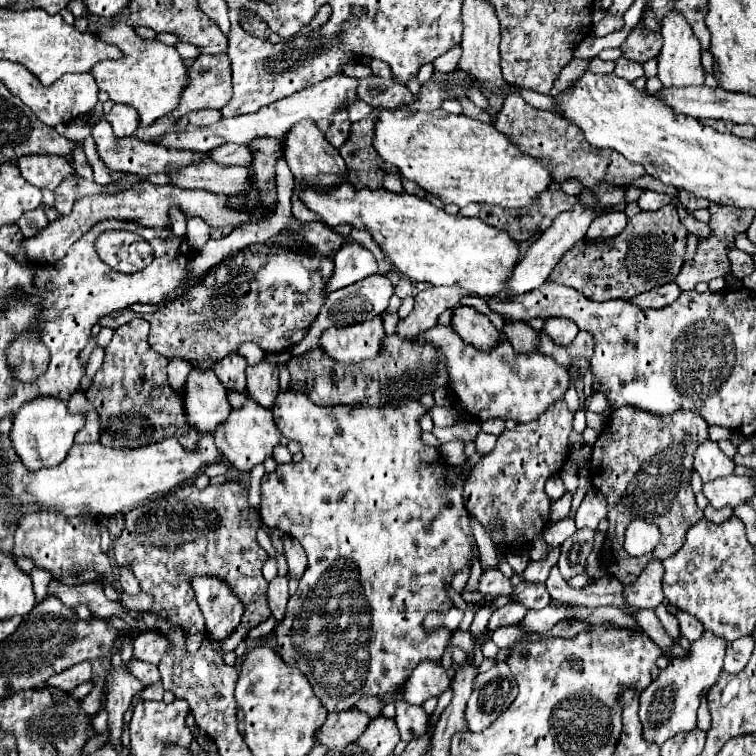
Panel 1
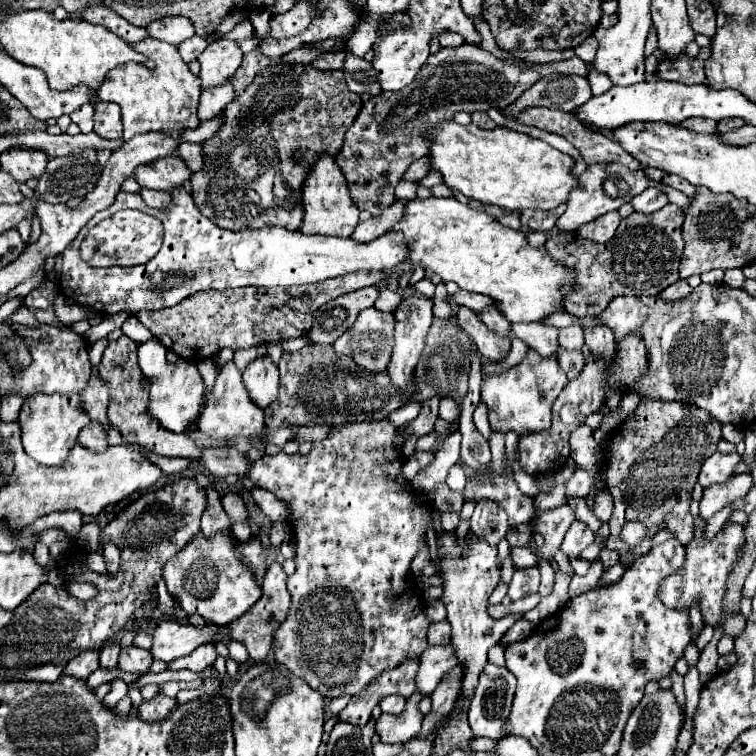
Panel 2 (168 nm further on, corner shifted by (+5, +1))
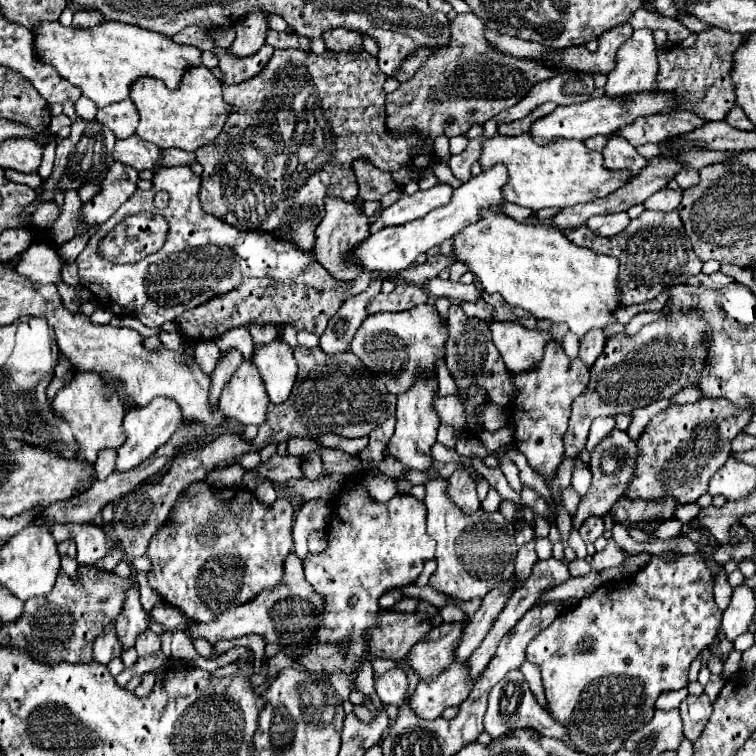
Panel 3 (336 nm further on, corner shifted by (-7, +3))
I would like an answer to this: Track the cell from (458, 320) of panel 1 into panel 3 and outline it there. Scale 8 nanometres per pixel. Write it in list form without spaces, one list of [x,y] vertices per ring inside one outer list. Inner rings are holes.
[[[490,322],[490,332],[492,332],[492,340],[494,340],[508,372],[526,372],[528,368],[534,368],[542,360],[544,344],[552,338],[550,332],[528,330],[516,322]]]

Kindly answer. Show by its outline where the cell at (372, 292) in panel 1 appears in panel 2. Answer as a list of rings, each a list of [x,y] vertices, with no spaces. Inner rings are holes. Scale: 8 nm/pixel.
[[[364,288],[344,294],[316,310],[312,318],[312,328],[308,332],[314,344],[334,344],[356,320],[356,316],[374,304],[378,288]]]

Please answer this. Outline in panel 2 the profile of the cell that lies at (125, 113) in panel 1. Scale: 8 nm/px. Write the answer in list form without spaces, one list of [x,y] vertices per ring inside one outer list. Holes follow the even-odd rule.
[[[96,102],[94,106],[94,132],[106,140],[118,140],[122,136],[120,108],[112,102]]]

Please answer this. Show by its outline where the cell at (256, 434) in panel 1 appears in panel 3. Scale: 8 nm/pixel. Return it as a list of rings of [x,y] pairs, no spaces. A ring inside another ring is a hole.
[[[248,360],[232,374],[228,386],[224,386],[220,396],[220,412],[228,422],[242,426],[260,426],[266,422],[266,408],[270,400],[256,366]]]

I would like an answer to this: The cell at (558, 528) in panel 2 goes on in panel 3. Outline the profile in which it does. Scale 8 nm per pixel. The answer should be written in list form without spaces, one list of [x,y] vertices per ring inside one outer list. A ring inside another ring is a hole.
[[[612,430],[596,448],[594,452],[590,454],[590,470],[592,470],[592,486],[588,490],[586,496],[582,496],[580,500],[580,506],[576,510],[576,514],[572,516],[572,528],[578,530],[584,520],[588,516],[604,516],[618,498],[622,498],[624,490],[626,490],[626,484],[628,480],[632,478],[632,472],[634,472],[634,466],[636,466],[636,442],[632,442],[628,438],[626,432],[622,430]],[[606,458],[614,458],[614,464],[608,462],[608,466],[604,466],[604,460]]]

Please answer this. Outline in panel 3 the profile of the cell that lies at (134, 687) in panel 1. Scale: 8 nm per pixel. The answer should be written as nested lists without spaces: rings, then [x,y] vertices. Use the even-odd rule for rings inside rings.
[[[134,586],[128,590],[124,610],[120,612],[120,616],[116,618],[116,624],[114,624],[122,650],[134,648],[136,636],[140,636],[140,632],[144,632],[144,628],[148,628],[148,624],[150,624],[150,616],[144,612],[144,608],[140,604],[138,588]]]

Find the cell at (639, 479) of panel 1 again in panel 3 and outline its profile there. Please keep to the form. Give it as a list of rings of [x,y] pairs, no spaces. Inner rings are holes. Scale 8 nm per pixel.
[[[702,398],[702,400],[692,402],[692,404],[670,406],[670,408],[662,410],[660,414],[656,414],[650,420],[644,434],[638,440],[640,456],[636,458],[636,470],[630,478],[628,492],[624,492],[624,498],[662,500],[664,496],[676,496],[676,500],[680,500],[680,504],[696,502],[708,490],[708,480],[712,478],[712,474],[728,460],[730,442],[744,430],[744,426],[748,424],[750,418],[752,418],[752,412],[738,410],[736,406],[732,406],[732,402],[728,404],[728,400],[724,400],[724,398]],[[642,486],[662,486],[662,496],[650,498],[648,492],[642,490]]]

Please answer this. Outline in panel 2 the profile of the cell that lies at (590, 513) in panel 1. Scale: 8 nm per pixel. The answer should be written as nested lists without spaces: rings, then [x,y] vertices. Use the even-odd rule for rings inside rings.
[[[598,490],[594,514],[596,514],[602,522],[608,522],[608,520],[610,520],[610,516],[612,516],[612,496],[608,494],[608,490]]]

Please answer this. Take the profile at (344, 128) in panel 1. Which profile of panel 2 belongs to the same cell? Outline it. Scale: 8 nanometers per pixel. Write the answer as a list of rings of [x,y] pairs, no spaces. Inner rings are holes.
[[[276,64],[272,68],[270,66],[264,68],[262,72],[256,74],[254,82],[242,94],[238,94],[232,102],[224,106],[224,110],[220,112],[224,116],[222,128],[212,138],[202,142],[204,166],[202,170],[194,172],[190,180],[192,196],[198,210],[224,230],[248,230],[262,226],[282,226],[286,230],[298,230],[304,218],[302,184],[308,172],[312,170],[312,164],[316,162],[316,158],[320,158],[320,154],[330,154],[332,158],[336,158],[336,154],[342,150],[344,134],[356,120],[360,108],[362,108],[360,94],[348,90],[342,70],[318,70],[310,64]],[[268,168],[276,168],[276,174],[294,192],[292,208],[286,206],[262,208],[258,206],[256,192],[250,186],[244,186],[248,182],[254,182]]]

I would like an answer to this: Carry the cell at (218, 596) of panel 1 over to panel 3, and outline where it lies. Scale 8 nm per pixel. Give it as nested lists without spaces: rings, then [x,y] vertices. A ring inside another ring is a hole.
[[[206,482],[192,484],[172,508],[172,524],[162,526],[148,544],[152,572],[150,586],[172,606],[198,622],[210,622],[228,606],[246,604],[256,594],[276,588],[282,580],[284,558],[292,548],[292,514],[294,508],[286,498],[278,498],[272,506],[264,506],[244,488],[210,488]]]

